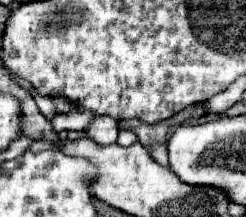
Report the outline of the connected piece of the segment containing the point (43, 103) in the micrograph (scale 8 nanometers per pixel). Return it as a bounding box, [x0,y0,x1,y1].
[31,89,58,120]

